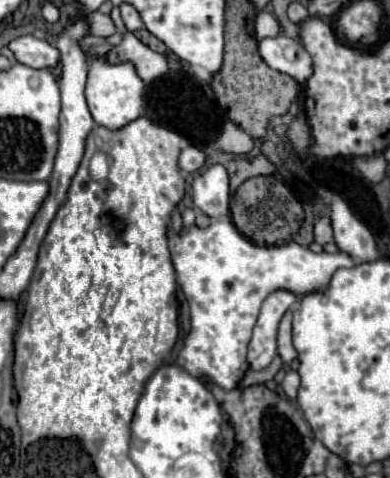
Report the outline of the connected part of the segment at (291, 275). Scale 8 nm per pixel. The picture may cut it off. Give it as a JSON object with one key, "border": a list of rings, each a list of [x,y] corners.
{"border":[[[216,220],[206,228],[198,228],[198,226],[192,226],[188,230],[182,228],[180,234],[168,228],[168,248],[178,276],[176,282],[184,298],[190,302],[190,332],[182,342],[176,364],[194,378],[208,376],[210,382],[218,384],[224,390],[238,388],[240,380],[246,374],[246,348],[248,348],[260,306],[270,292],[280,288],[292,290],[296,294],[322,290],[326,288],[326,284],[330,282],[330,276],[338,268],[354,266],[354,260],[348,254],[342,254],[342,252],[314,254],[310,248],[304,248],[296,242],[290,242],[284,246],[268,246],[268,248],[256,246],[250,240],[246,240],[230,220]]]}

